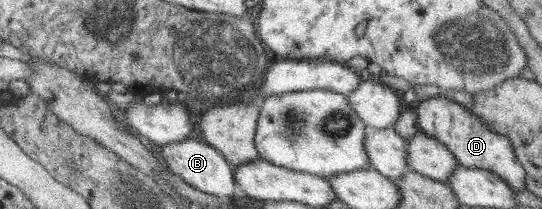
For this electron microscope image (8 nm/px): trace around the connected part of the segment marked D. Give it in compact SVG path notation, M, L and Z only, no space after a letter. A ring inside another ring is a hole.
M435 96L421 102L417 114L421 131L445 144L454 153L459 166L489 171L505 180L515 190L523 190L526 187L525 168L519 159L515 159L514 147L510 140L498 132L491 131L470 109L445 97Z

